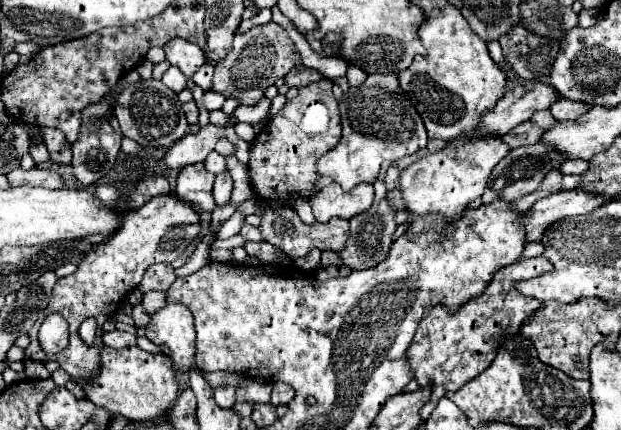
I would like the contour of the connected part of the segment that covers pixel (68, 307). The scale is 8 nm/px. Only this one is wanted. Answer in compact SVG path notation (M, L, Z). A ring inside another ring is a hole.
M171 193L159 195L147 201L141 209L125 213L123 225L115 233L115 237L111 237L111 241L103 245L91 247L91 251L87 251L83 261L79 263L77 273L61 277L55 283L55 313L61 313L65 317L65 321L69 323L69 331L71 331L67 349L59 355L43 353L41 347L37 345L37 331L41 325L41 321L37 321L33 329L29 331L31 345L25 349L25 355L27 357L31 355L33 359L43 361L43 363L49 359L55 359L59 367L65 369L73 377L73 381L83 381L83 379L93 377L93 369L99 369L99 351L103 347L103 341L101 341L103 323L119 309L119 303L125 299L125 295L141 283L145 271L151 265L171 263L185 253L185 249L201 233L199 223L201 223L199 213L191 205L187 205L185 201L179 201ZM87 317L97 319L97 335L91 347L85 345L83 339L79 337L79 325Z

